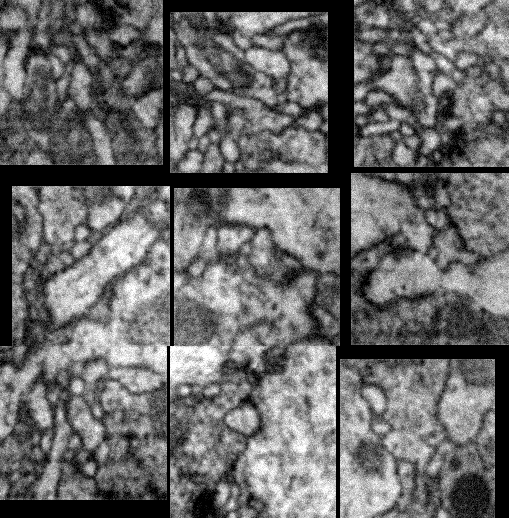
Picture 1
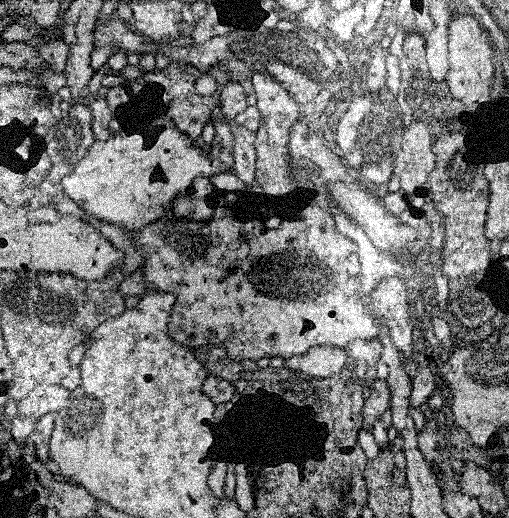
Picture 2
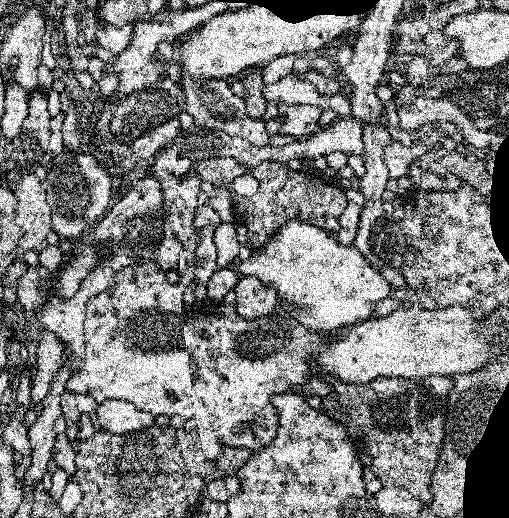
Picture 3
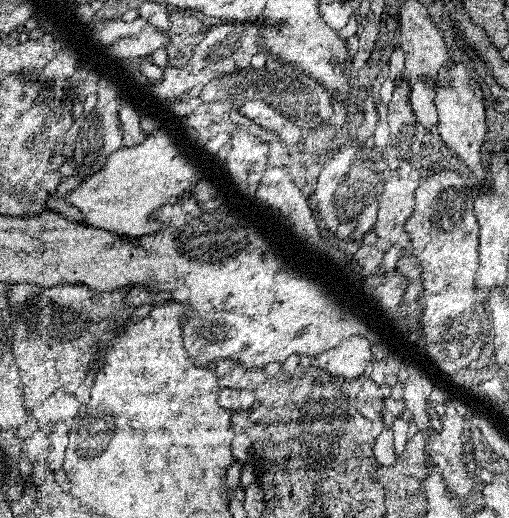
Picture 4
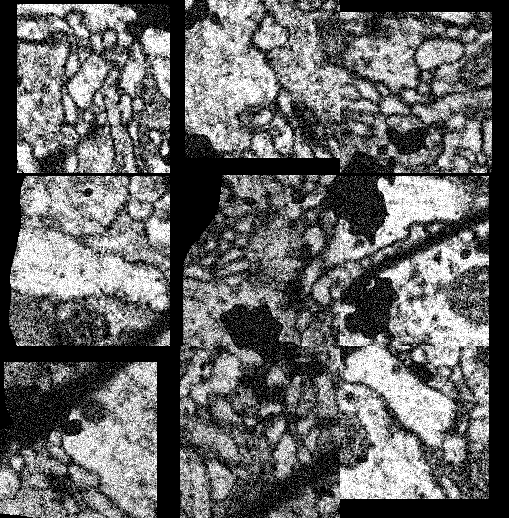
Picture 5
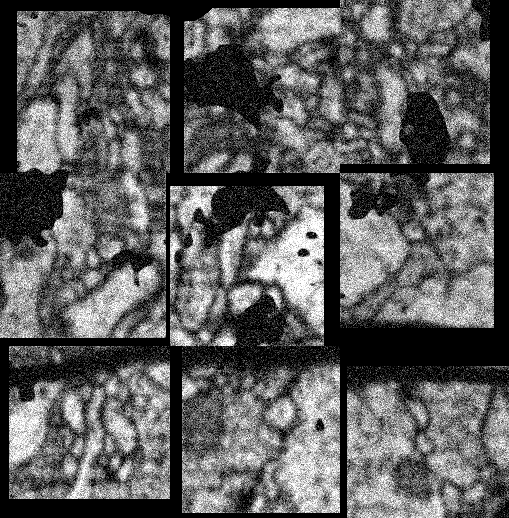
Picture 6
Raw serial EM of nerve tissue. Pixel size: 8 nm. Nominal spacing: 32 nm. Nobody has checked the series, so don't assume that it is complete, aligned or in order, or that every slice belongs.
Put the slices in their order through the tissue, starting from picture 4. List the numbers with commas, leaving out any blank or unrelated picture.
4, 3, 2, 6, 1, 5

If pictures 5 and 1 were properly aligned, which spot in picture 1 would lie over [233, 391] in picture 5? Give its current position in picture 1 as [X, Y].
[133, 29]

